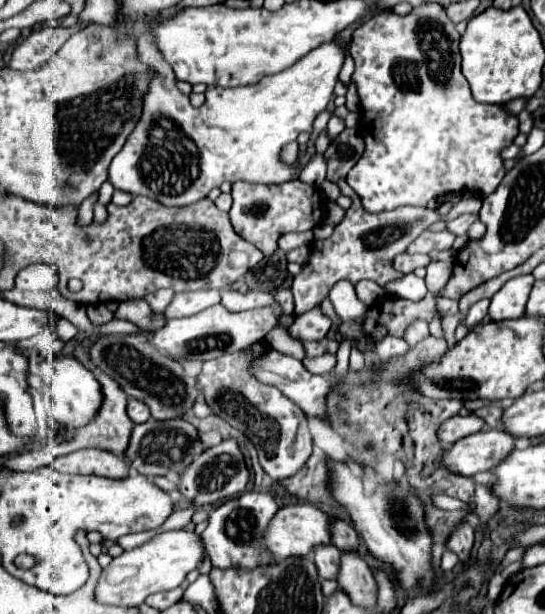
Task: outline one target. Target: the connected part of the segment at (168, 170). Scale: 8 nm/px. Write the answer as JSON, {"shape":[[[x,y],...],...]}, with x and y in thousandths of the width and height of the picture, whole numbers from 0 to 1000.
{"shape":[[[257,57],[250,70],[253,99],[279,112],[279,125],[261,161],[261,187],[224,246],[209,256],[198,295],[209,308],[338,337],[378,321],[385,308],[404,305],[411,295],[521,298],[543,292],[571,252],[561,249],[547,265],[521,269],[510,249],[521,236],[543,230],[554,213],[572,213],[580,187],[602,174],[639,77],[639,70],[606,67],[525,116],[492,122],[466,138],[433,145],[382,142],[378,168],[356,174],[349,158],[327,148],[319,112],[297,93],[283,57]]]}

